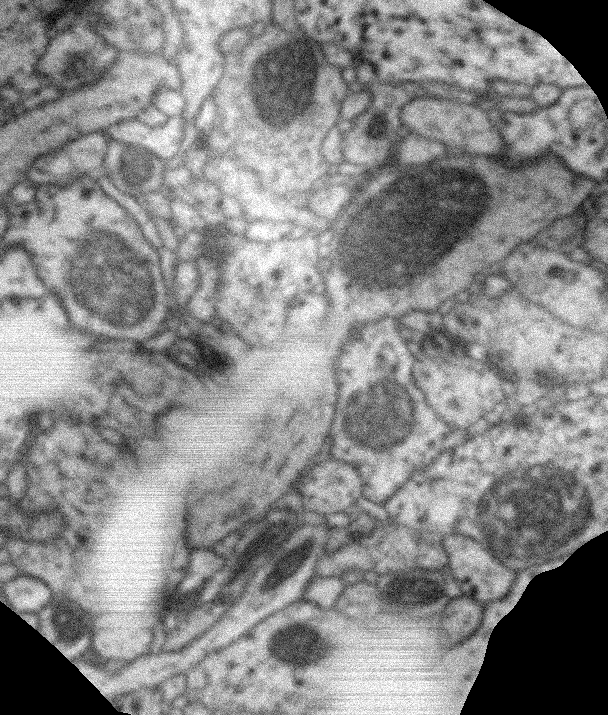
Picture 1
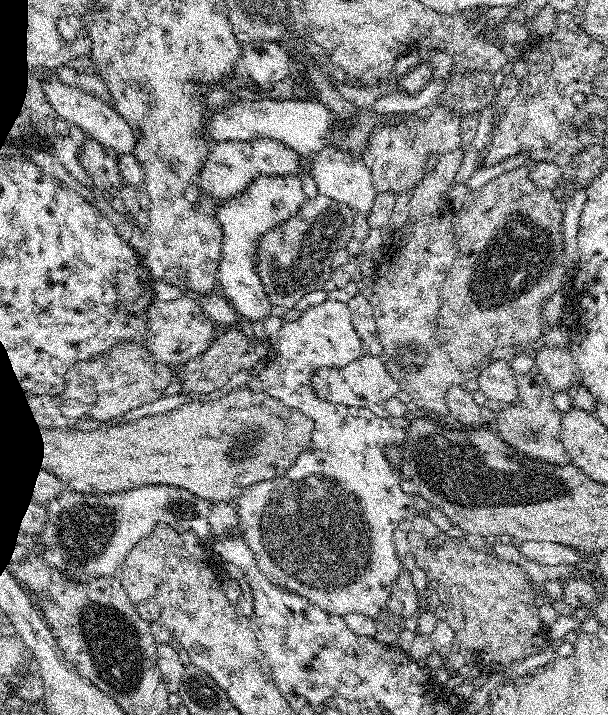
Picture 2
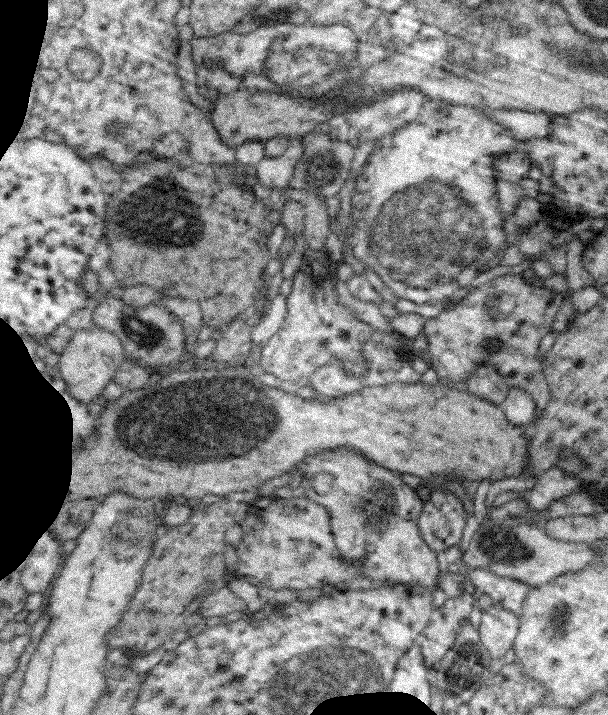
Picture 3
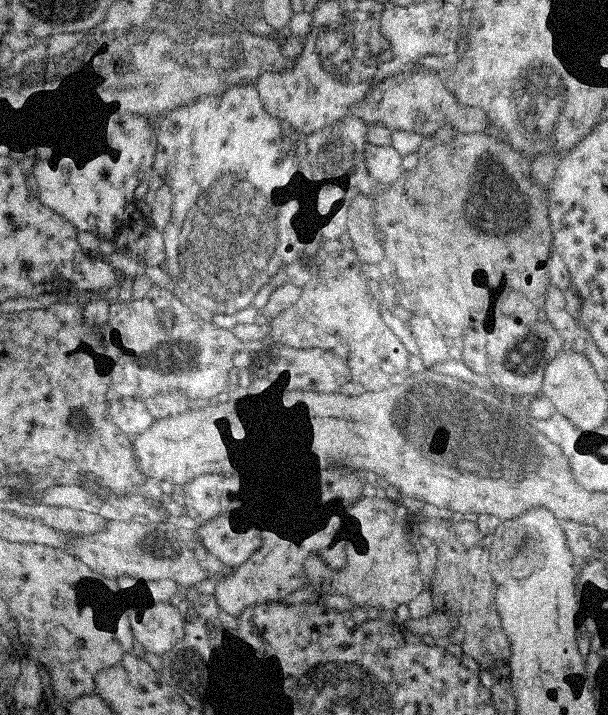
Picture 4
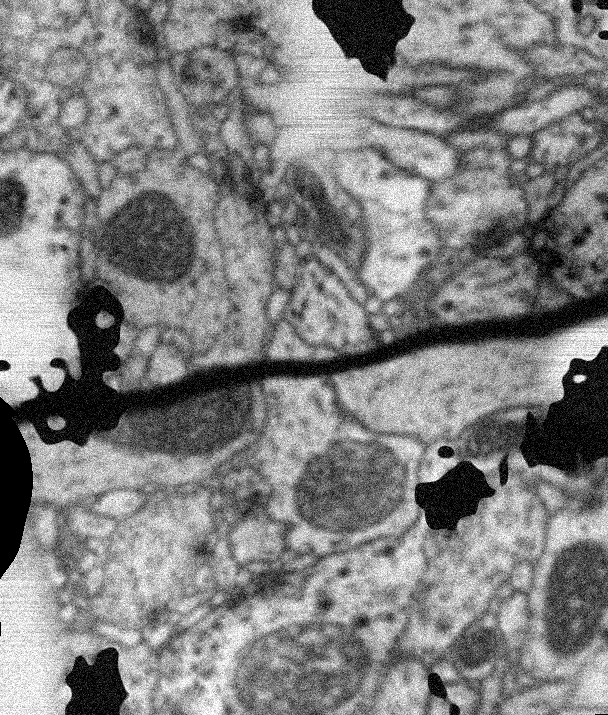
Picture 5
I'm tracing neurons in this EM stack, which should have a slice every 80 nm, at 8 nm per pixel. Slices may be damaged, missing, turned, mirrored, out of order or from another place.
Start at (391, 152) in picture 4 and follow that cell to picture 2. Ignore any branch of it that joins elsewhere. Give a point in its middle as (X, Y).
(335, 175)

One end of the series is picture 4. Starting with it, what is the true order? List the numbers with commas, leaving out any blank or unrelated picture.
4, 3, 1, 5, 2

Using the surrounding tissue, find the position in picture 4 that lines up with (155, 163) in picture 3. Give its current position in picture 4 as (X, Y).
(500, 145)

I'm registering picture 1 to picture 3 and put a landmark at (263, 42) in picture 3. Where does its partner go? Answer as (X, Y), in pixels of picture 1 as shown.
(80, 26)

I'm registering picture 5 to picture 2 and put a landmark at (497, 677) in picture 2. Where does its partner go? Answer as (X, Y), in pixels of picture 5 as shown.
(139, 633)

